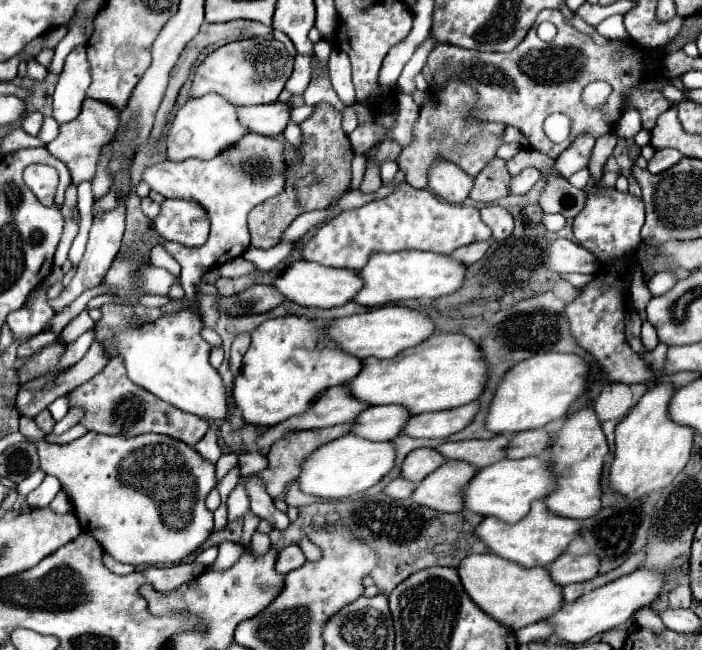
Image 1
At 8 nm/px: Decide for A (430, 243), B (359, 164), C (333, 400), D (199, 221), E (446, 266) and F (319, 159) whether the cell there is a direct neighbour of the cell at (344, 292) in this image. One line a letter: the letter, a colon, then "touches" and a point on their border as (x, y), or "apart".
A: touches (330, 266)
B: apart
C: apart
D: apart
E: touches (363, 284)
F: apart

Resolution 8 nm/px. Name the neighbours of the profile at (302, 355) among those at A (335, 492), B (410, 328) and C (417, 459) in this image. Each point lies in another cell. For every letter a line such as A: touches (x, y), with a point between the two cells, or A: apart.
A: apart
B: touches (340, 346)
C: apart

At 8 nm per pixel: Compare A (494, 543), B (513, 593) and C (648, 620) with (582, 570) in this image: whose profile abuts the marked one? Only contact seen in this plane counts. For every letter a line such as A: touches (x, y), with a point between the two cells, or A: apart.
A: touches (555, 560)
B: touches (552, 578)
C: apart

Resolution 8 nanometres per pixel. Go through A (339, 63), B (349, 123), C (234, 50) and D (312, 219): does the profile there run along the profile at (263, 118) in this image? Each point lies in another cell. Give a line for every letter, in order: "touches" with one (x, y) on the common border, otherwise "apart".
A: apart
B: apart
C: touches (257, 104)
D: apart

